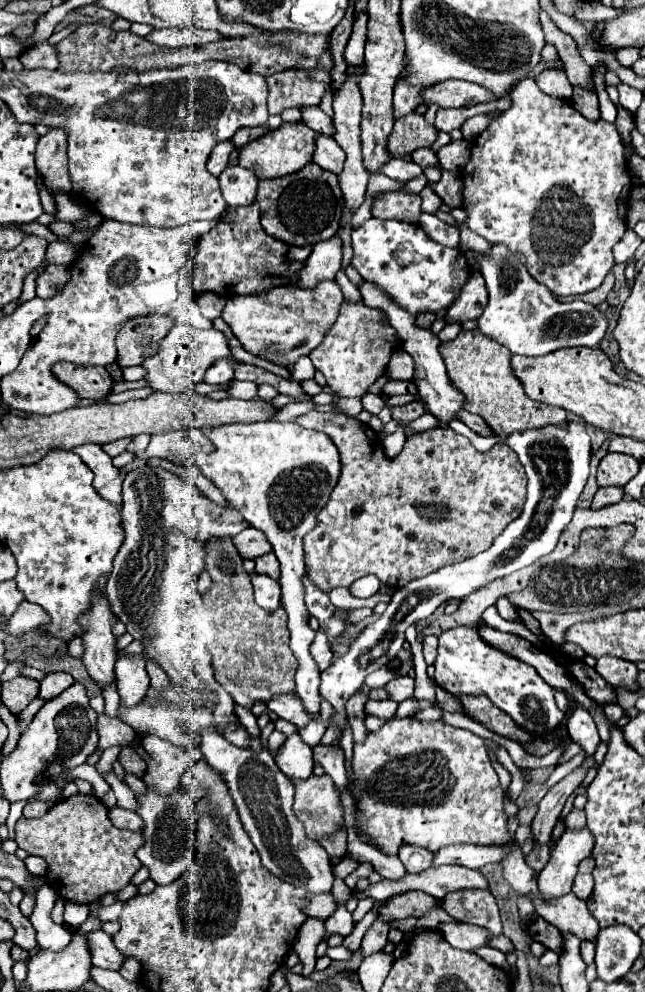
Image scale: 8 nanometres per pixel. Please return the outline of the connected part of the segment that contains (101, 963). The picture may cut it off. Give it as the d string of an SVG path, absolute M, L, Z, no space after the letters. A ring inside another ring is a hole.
M102 930L92 932L88 936L88 944L90 944L94 966L106 968L106 970L120 970L122 968L126 958L122 956L122 952L118 954L118 950L114 948L114 940L106 932L102 932Z

